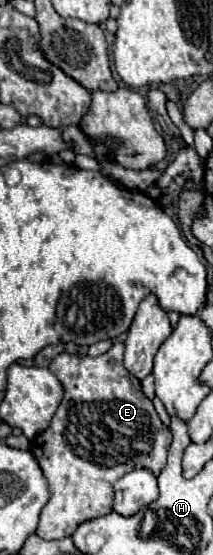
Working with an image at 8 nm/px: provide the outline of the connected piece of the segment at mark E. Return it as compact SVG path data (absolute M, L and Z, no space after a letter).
M115 341L111 349L99 357L89 355L67 355L61 353L49 363L49 371L61 381L65 397L53 415L49 429L39 433L31 443L31 453L35 455L45 479L49 481L51 499L41 511L37 535L41 539L63 539L69 537L83 521L101 517L113 509L113 483L133 469L149 469L159 475L167 465L167 451L171 445L171 431L161 423L151 399L145 397L141 383L131 383L133 375L123 367L121 341Z

